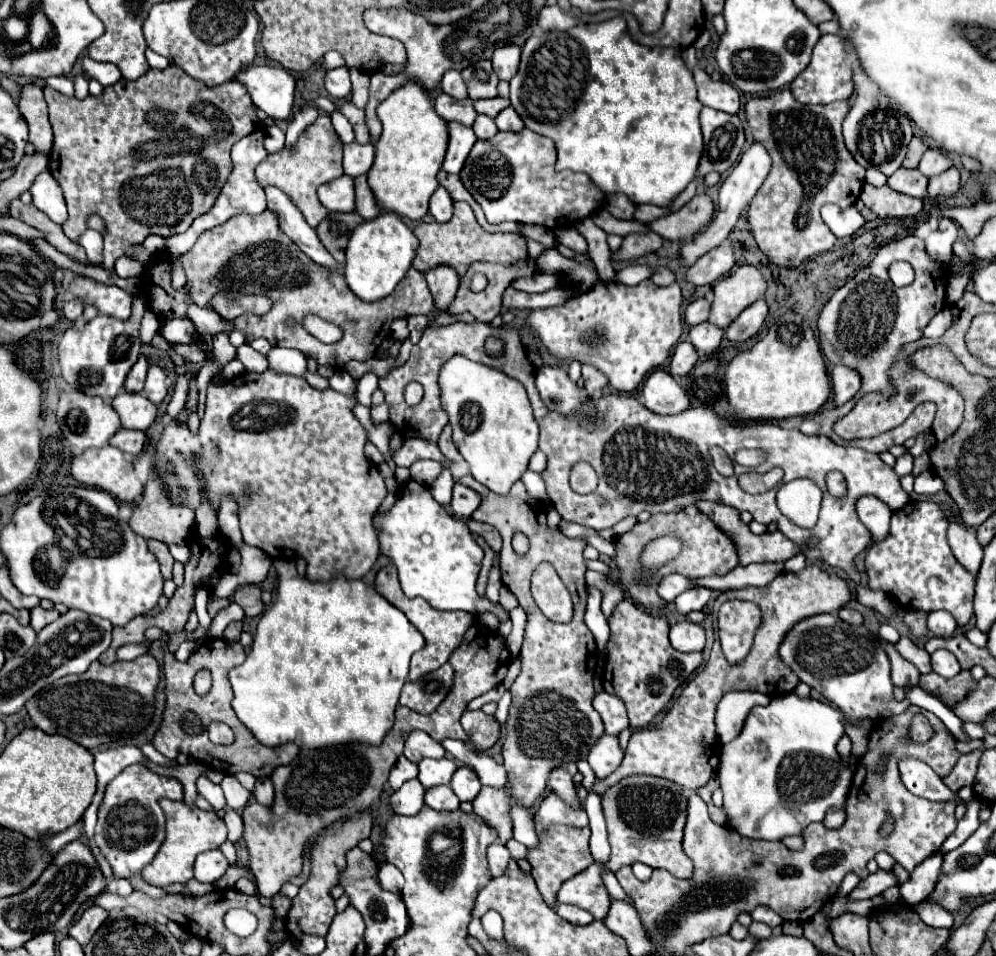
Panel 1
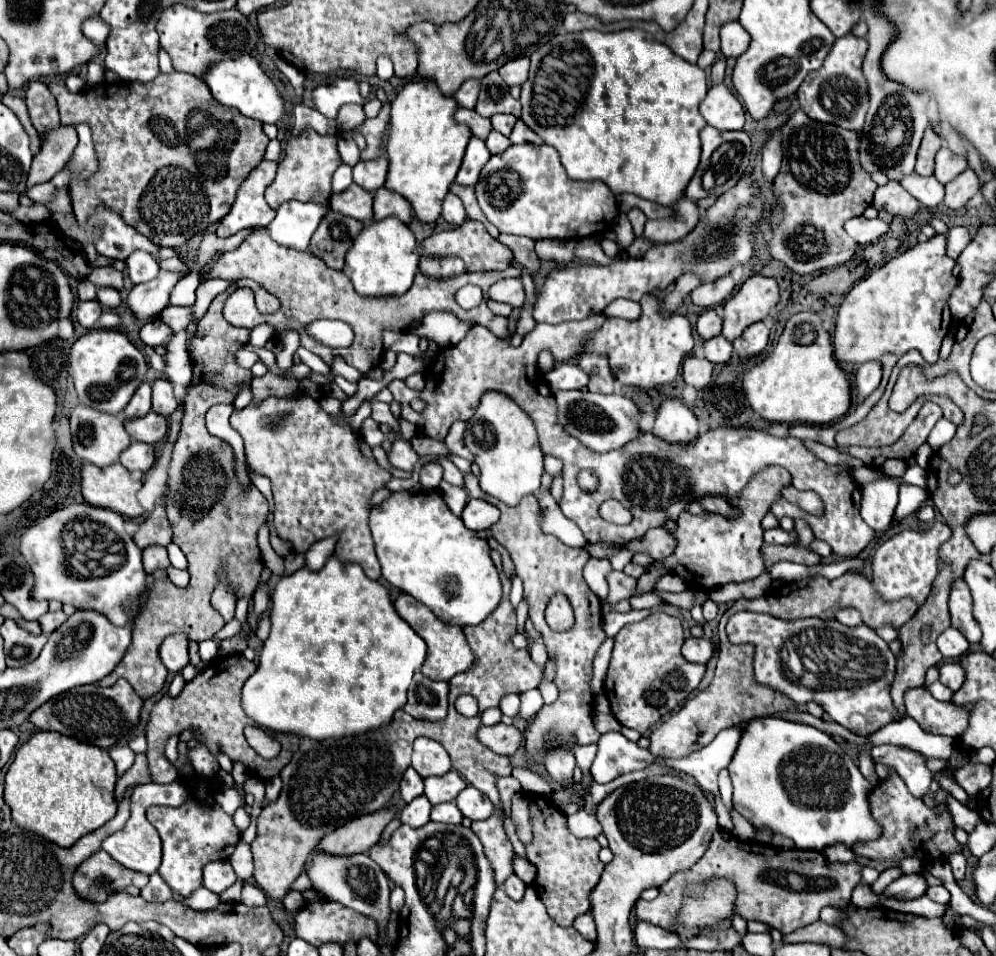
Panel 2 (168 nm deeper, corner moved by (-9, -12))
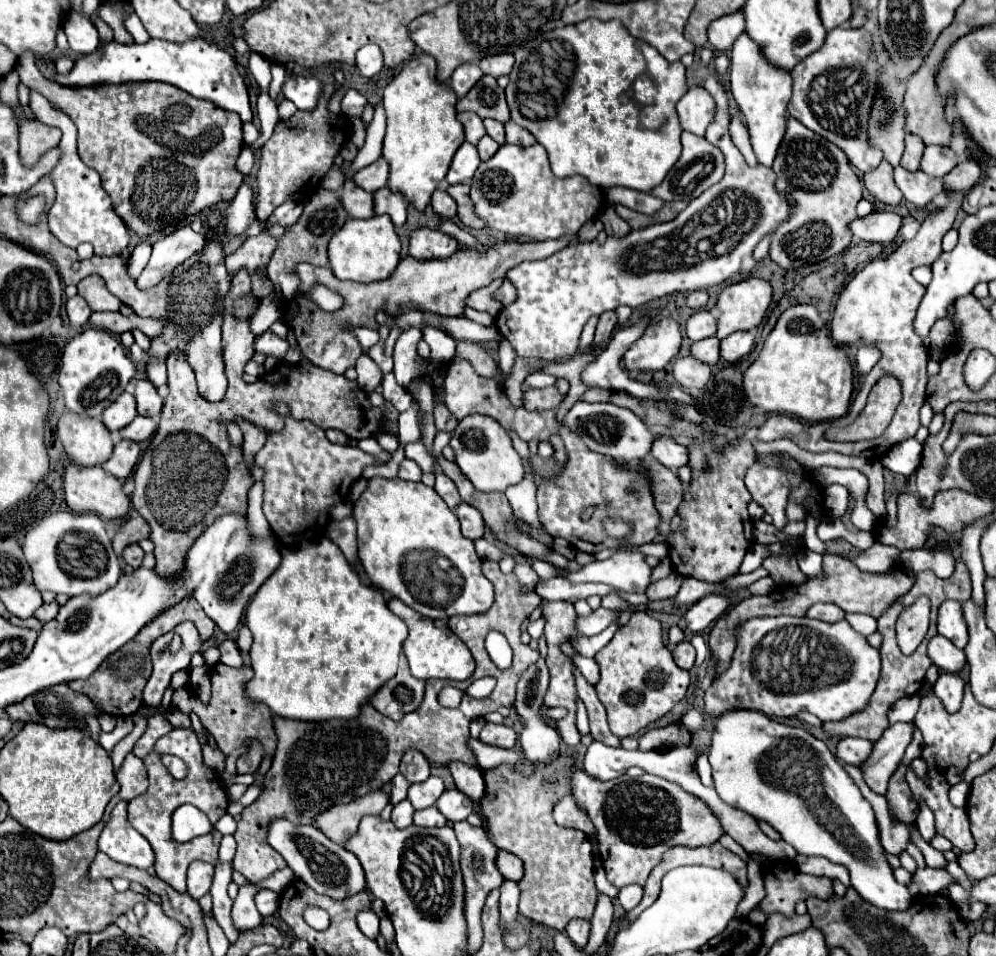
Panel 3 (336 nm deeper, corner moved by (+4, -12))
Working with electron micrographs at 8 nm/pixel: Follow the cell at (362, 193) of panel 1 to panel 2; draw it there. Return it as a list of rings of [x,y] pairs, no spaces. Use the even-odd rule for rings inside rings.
[[[382,187],[374,193],[374,219],[382,221],[390,215],[396,215],[400,221],[408,225],[412,221],[412,207],[402,195]]]

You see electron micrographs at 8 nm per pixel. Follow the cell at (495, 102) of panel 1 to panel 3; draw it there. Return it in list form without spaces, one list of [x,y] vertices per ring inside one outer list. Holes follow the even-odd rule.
[[[485,119],[485,129],[487,129],[487,135],[493,137],[499,145],[505,143],[505,133],[503,133],[503,123],[495,121],[495,119]]]

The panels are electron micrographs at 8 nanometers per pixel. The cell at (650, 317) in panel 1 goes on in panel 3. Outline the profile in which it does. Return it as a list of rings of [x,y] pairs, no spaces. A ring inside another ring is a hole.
[[[671,317],[655,321],[647,327],[643,337],[631,345],[623,363],[627,371],[661,371],[681,347],[679,323]]]

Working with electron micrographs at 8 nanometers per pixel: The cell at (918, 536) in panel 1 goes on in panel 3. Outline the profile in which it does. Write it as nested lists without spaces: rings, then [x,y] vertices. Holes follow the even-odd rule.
[[[943,601],[939,607],[939,623],[937,623],[937,631],[951,639],[959,649],[965,647],[969,635],[967,635],[967,625],[963,621],[963,613],[961,613],[961,603],[959,601]]]

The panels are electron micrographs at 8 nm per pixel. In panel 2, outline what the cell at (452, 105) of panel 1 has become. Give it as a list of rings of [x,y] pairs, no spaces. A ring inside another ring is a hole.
[[[458,109],[456,111],[456,121],[468,125],[472,129],[472,135],[476,135],[480,139],[486,139],[488,133],[492,131],[490,119],[484,119],[476,111],[470,111],[470,109]]]

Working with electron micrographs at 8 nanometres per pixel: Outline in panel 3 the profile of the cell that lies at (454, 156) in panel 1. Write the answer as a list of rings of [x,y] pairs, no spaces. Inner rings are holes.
[[[465,141],[465,143],[457,149],[457,153],[455,153],[453,161],[451,161],[449,173],[447,173],[447,177],[445,177],[447,183],[449,183],[449,185],[469,183],[471,177],[473,177],[473,173],[475,173],[477,167],[479,167],[479,163],[481,163],[481,159],[479,159],[479,155],[477,155],[475,145],[471,145],[471,143]]]

